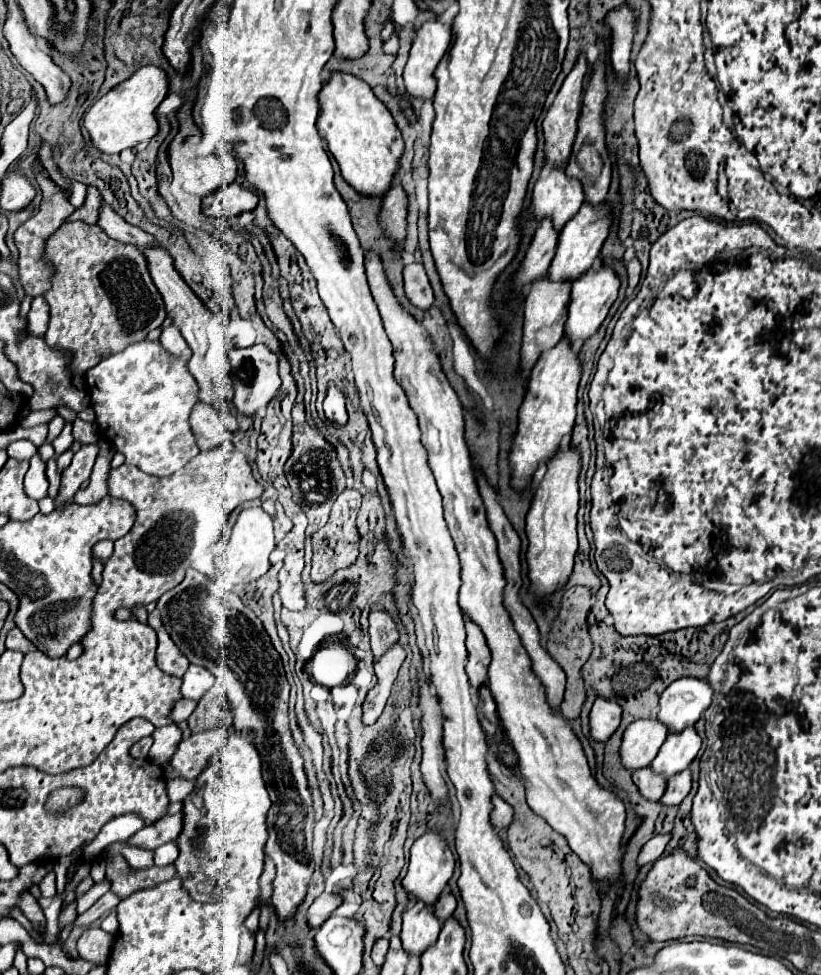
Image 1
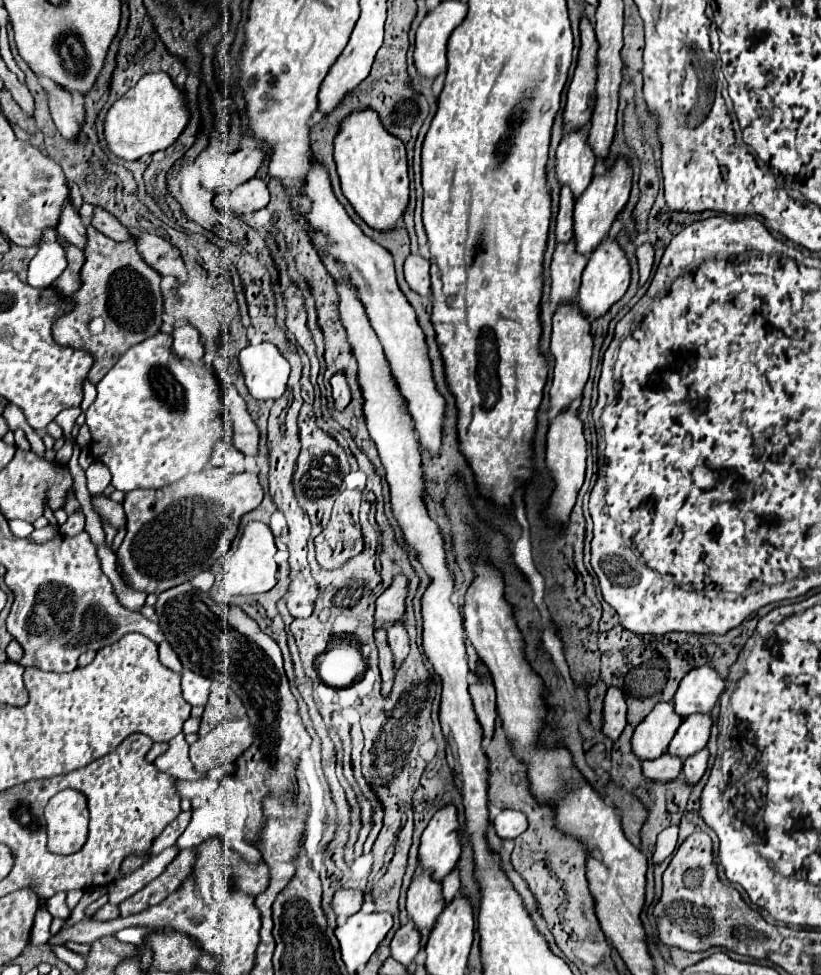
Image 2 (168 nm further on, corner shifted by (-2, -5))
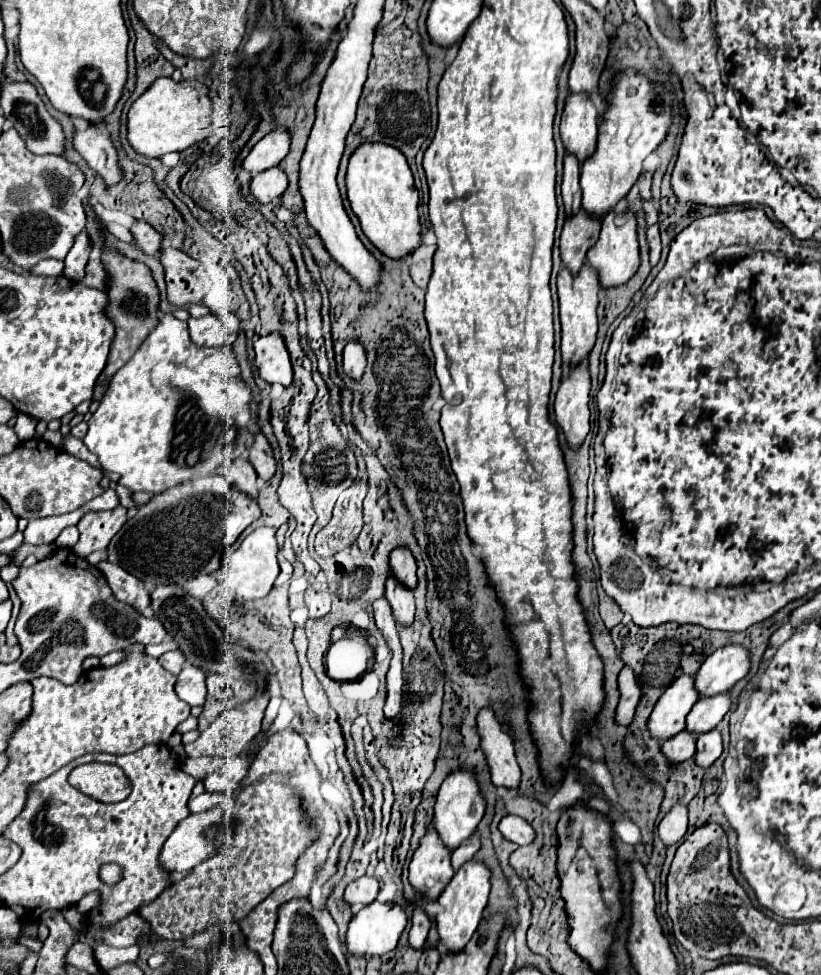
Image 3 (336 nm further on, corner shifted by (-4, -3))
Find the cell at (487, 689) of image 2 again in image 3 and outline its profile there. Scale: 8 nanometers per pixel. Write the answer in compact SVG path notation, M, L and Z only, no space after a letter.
M481 708L477 714L477 732L481 738L481 750L487 758L491 780L497 786L517 788L521 780L521 768L515 758L513 738L503 730L491 708Z

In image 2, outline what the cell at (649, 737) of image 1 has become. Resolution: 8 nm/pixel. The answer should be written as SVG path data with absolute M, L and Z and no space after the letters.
M657 702L655 708L647 714L647 718L635 728L633 734L633 752L641 760L653 760L661 756L673 734L681 724L681 716L677 716L673 702Z

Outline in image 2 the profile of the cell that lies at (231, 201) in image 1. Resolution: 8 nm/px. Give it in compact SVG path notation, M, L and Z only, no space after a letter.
M251 178L249 182L237 186L231 192L231 212L249 214L265 208L269 204L269 188L261 178Z

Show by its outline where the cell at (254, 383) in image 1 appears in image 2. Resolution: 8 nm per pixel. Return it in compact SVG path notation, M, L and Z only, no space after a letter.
M261 342L243 348L239 362L249 394L255 400L273 402L283 396L289 378L289 362L281 356L275 344Z

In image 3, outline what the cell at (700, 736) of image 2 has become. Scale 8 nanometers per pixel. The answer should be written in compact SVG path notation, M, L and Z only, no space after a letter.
M717 694L713 698L701 698L695 702L693 710L687 716L687 732L693 732L693 736L701 736L709 730L713 730L723 716L729 712L731 700L729 694Z

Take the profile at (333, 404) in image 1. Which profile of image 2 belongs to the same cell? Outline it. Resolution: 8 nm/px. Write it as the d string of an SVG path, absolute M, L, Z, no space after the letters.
M337 372L333 374L331 378L331 386L333 386L333 398L335 398L335 408L343 410L349 400L351 400L351 390L349 390L349 384L347 384L347 378L343 372Z

